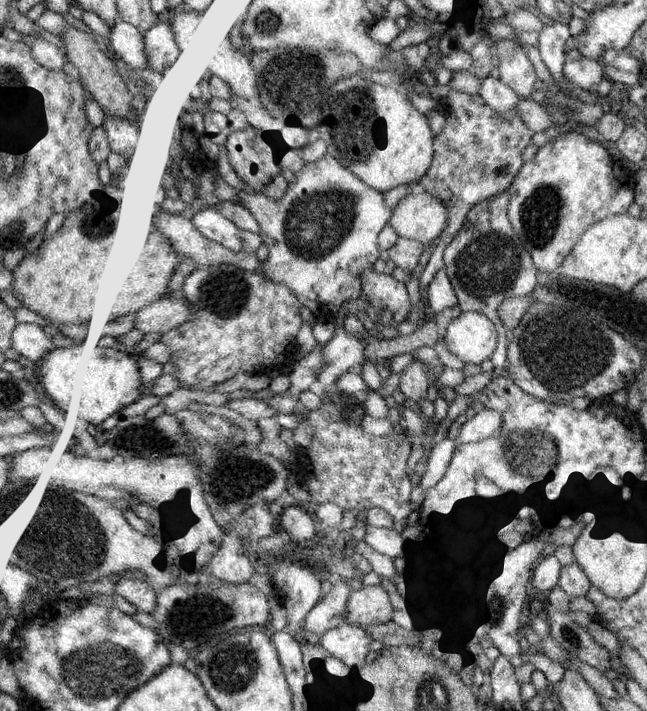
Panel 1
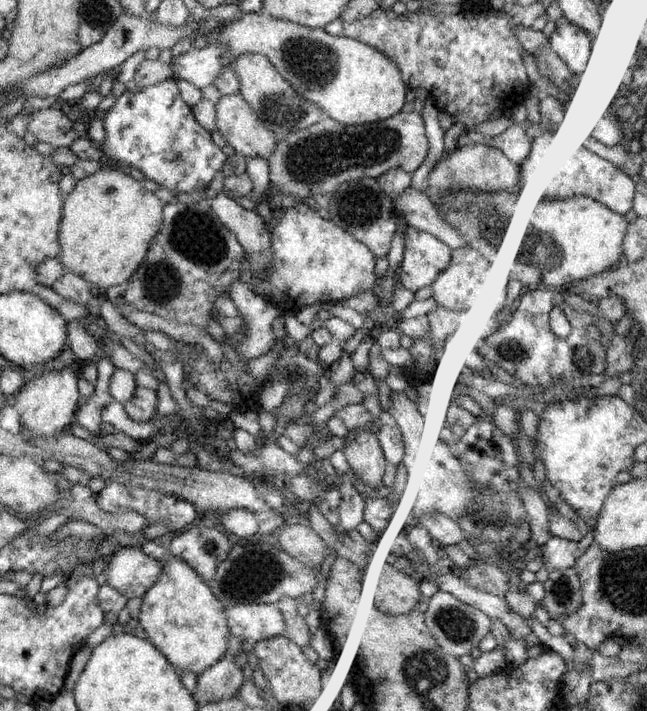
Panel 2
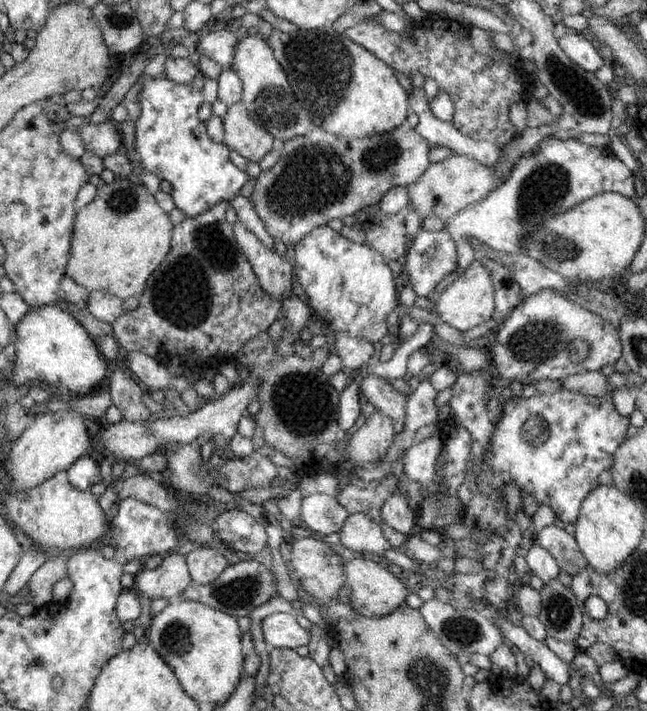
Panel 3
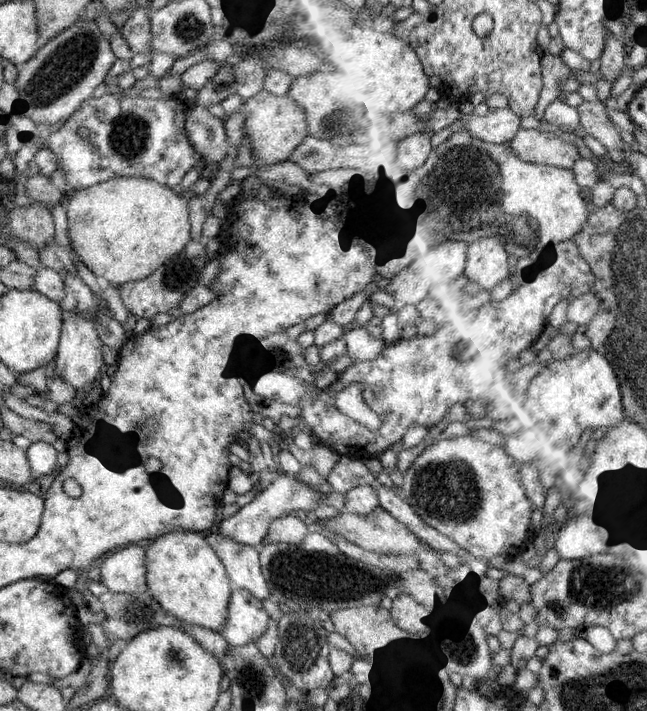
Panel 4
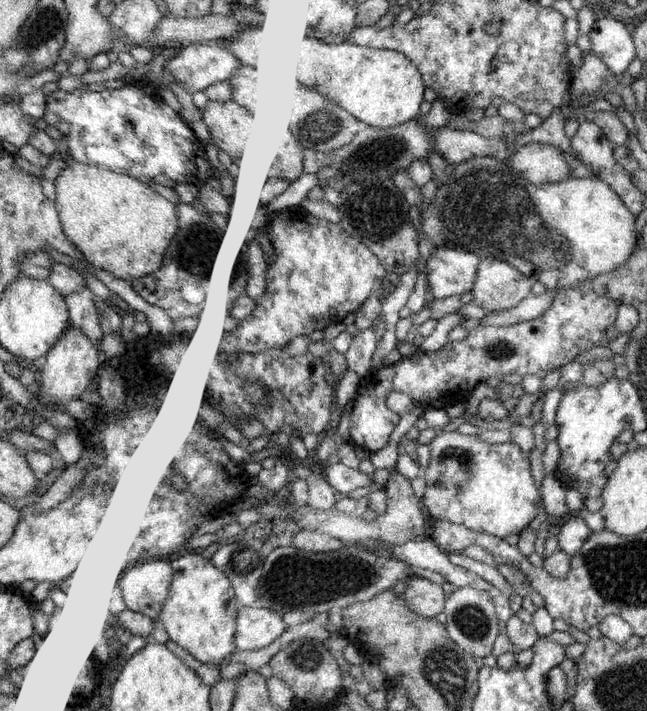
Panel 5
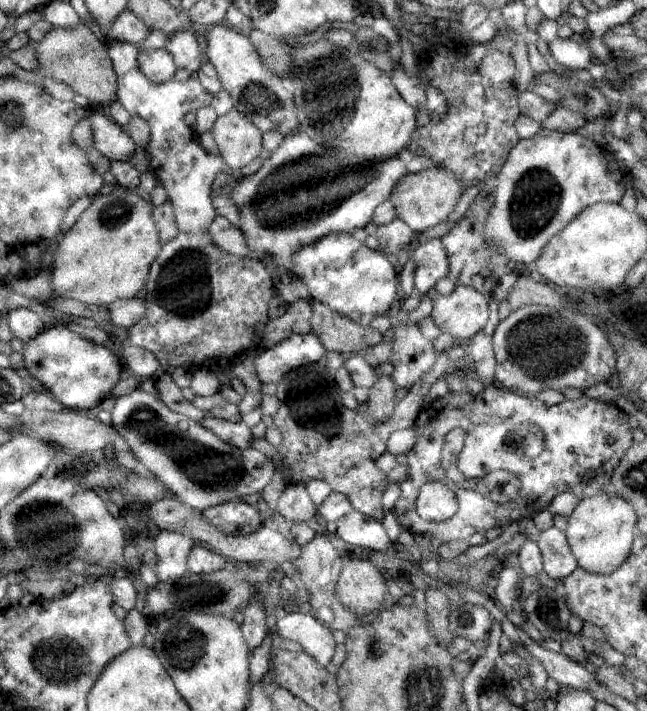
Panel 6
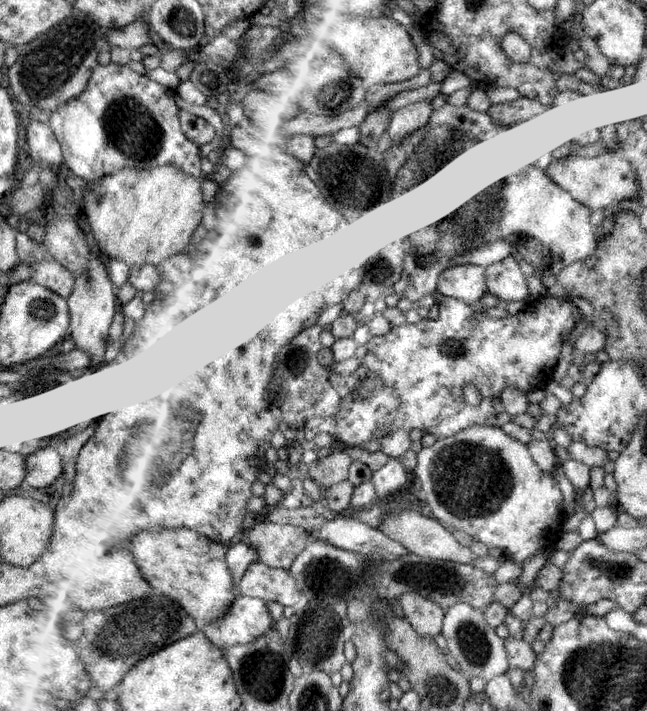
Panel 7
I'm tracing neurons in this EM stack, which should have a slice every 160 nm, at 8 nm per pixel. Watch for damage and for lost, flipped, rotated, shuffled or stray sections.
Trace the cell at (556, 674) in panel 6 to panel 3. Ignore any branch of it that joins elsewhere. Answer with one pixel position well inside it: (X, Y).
(557, 671)

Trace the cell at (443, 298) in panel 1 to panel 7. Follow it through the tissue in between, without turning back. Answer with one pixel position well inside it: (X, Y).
(467, 283)

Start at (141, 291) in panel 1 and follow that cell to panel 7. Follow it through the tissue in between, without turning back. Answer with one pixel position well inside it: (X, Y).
(154, 218)

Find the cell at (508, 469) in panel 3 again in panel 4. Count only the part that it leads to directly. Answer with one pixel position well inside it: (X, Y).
(571, 395)

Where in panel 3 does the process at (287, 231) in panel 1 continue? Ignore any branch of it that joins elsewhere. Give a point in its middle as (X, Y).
(318, 177)

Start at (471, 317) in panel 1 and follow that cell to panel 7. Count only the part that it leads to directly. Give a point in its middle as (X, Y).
(505, 280)

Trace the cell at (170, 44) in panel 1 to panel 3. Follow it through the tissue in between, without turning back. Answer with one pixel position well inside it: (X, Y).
(222, 46)

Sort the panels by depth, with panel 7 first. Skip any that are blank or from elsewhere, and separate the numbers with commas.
7, 4, 5, 2, 3, 6, 1

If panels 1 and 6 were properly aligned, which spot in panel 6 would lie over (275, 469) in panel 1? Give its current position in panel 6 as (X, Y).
(254, 467)

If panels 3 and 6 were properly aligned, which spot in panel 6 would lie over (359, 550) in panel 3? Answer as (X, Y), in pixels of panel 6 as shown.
(358, 544)

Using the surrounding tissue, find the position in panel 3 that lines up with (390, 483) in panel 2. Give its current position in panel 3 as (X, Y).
(398, 493)

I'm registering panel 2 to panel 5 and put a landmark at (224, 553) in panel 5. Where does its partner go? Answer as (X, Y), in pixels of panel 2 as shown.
(194, 539)

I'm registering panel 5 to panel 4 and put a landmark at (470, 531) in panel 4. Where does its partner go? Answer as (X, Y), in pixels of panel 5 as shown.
(489, 518)

